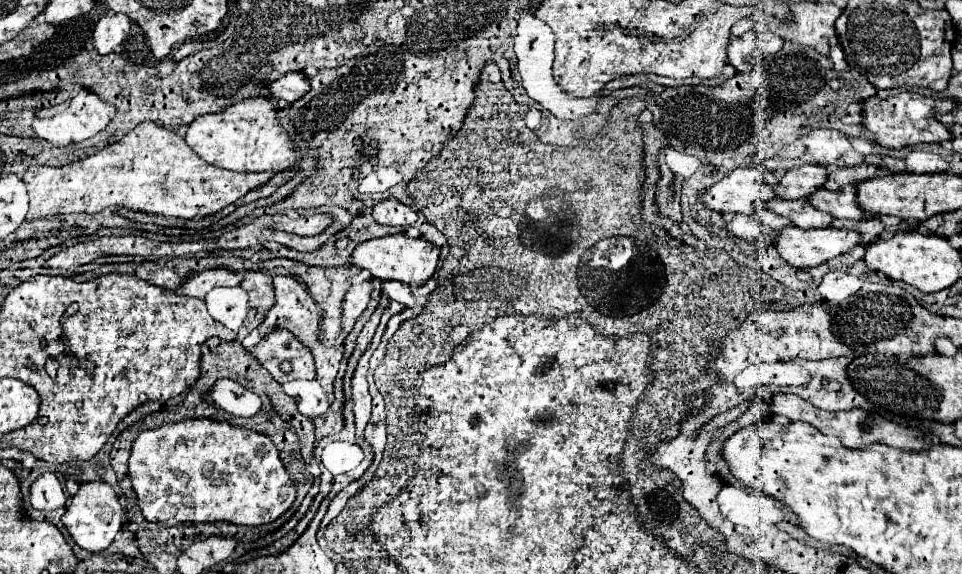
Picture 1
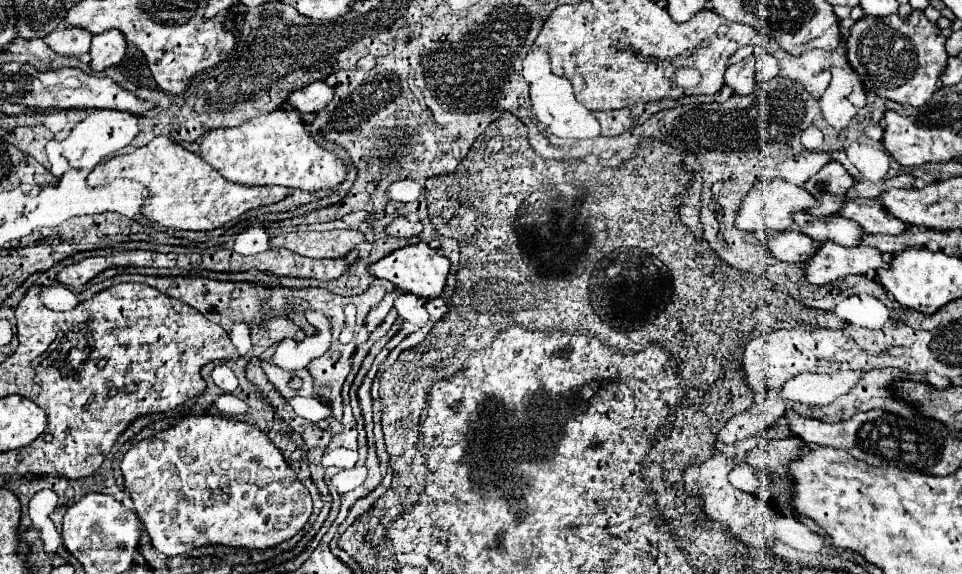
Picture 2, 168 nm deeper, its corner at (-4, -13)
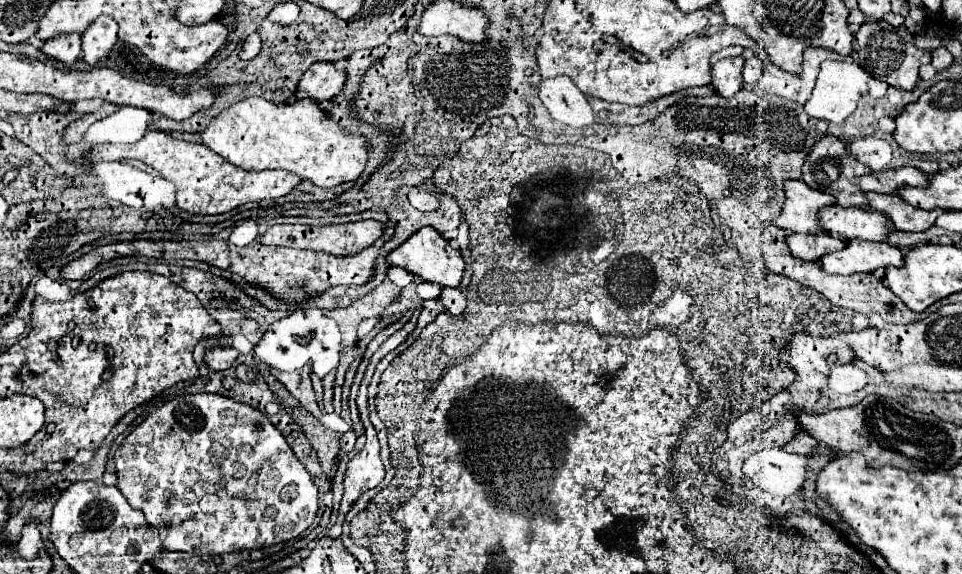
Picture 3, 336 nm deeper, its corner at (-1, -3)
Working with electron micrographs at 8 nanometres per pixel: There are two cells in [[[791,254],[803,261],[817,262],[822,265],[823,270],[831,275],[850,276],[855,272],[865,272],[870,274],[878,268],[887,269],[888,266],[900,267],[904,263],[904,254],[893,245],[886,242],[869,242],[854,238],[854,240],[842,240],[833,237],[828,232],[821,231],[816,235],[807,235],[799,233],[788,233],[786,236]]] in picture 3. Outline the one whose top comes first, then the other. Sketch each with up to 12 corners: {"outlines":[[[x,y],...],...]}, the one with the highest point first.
{"outlines":[[[821,231],[788,233],[795,258],[820,263],[847,241]],[[854,238],[821,257],[827,274],[870,274],[900,267],[904,254],[886,242]]]}

